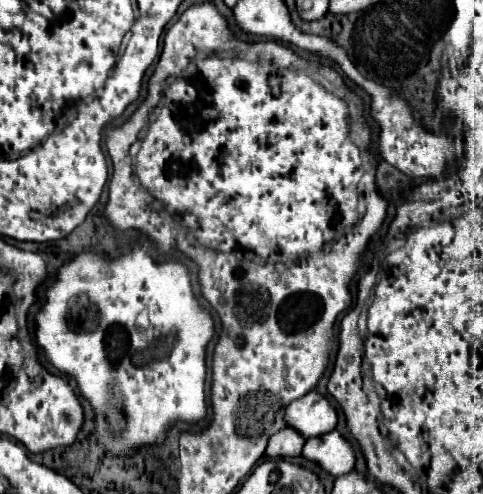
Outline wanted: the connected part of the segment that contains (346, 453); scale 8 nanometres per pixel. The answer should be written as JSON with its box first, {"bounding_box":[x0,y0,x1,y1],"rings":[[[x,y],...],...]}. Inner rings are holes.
{"bounding_box":[302,430,356,476],"rings":[[[338,430],[306,440],[302,454],[304,458],[318,462],[332,476],[342,476],[352,472],[356,464],[352,444]]]}

